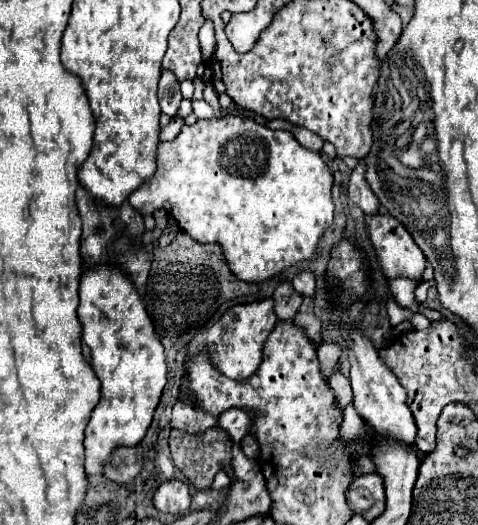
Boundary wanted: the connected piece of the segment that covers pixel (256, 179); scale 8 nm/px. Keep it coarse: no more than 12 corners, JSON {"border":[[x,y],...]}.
{"border":[[240,116],[182,126],[128,202],[168,202],[244,282],[308,260],[332,172]]}

